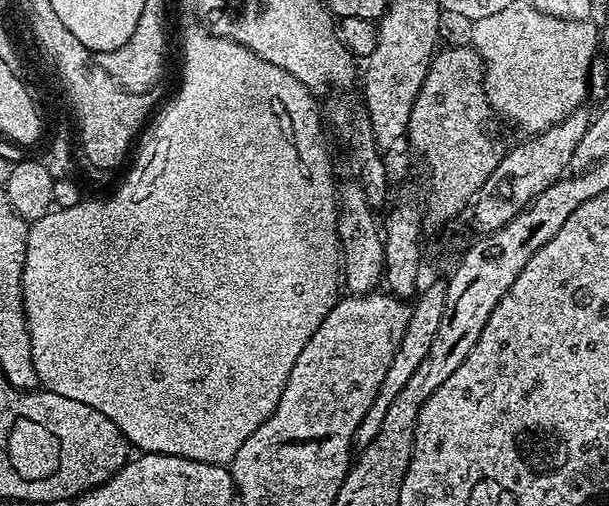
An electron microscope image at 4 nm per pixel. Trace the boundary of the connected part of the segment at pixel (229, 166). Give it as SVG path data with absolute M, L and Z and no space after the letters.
M194 26L187 34L182 44L182 60L178 93L162 109L159 107L145 125L136 144L138 157L122 185L107 200L82 198L78 205L55 207L29 225L22 301L32 342L32 366L36 366L38 383L45 391L100 410L104 418L116 422L126 443L139 453L168 454L226 466L244 441L252 438L272 410L276 410L296 358L336 303L340 292L338 197L326 140L322 137L322 120L314 101L317 99L310 89L242 44L215 36L201 26Z

